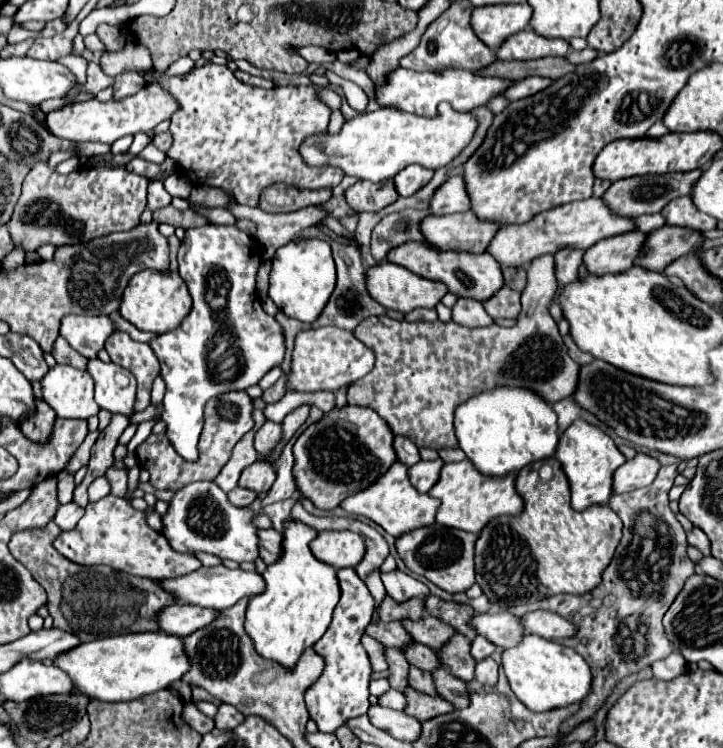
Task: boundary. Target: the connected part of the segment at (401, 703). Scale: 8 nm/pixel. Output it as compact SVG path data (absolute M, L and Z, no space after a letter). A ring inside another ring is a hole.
M390 690L378 698L378 704L384 708L392 708L392 710L404 710L406 708L406 696L398 690Z

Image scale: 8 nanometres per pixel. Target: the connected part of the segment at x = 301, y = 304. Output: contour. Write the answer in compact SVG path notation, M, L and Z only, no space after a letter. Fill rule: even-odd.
M296 238L276 250L270 270L270 298L286 316L296 318L300 322L314 322L326 306L334 284L336 266L332 260L330 244L326 240Z

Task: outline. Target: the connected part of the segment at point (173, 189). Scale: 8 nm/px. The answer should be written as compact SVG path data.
M172 174L164 180L164 188L170 196L178 196L178 198L188 198L190 190L192 190L192 182L184 176L184 174Z

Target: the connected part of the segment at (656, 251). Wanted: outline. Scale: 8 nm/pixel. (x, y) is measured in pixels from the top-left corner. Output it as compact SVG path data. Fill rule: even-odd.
M662 226L648 234L648 240L642 246L638 258L634 260L634 266L652 272L664 272L664 268L678 260L680 256L698 250L702 240L704 238L696 230L680 226Z

